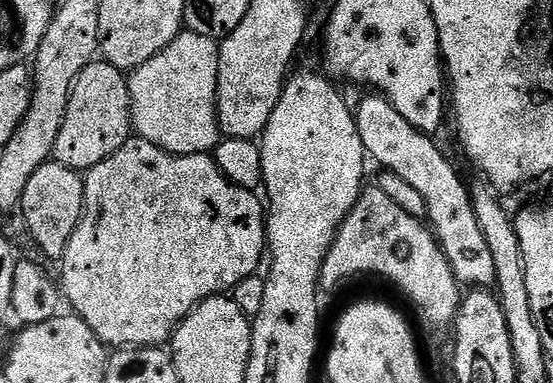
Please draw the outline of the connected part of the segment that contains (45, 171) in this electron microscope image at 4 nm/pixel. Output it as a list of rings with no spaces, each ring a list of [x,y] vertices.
[[[53,159],[46,161],[37,171],[33,171],[33,179],[29,179],[29,187],[25,187],[25,195],[21,206],[23,221],[35,240],[35,245],[47,257],[62,259],[69,247],[69,239],[73,231],[79,226],[79,220],[83,214],[83,183],[84,178],[78,172],[64,165],[58,165]]]

